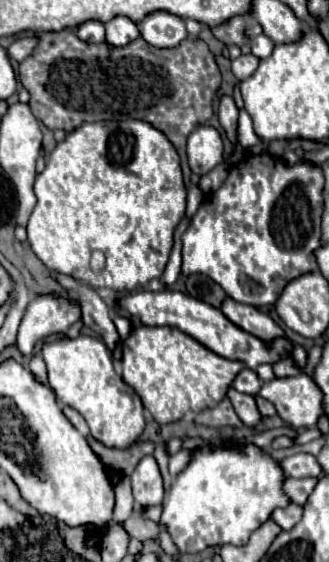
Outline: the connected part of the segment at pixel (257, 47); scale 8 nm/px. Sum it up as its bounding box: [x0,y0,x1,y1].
[251,34,275,60]

